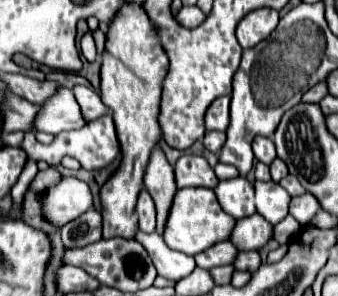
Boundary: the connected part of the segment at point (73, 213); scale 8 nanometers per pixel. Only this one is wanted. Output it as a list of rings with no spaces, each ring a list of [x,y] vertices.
[[[62,177],[62,181],[44,193],[44,217],[54,225],[66,225],[94,207],[90,187],[76,177]]]

